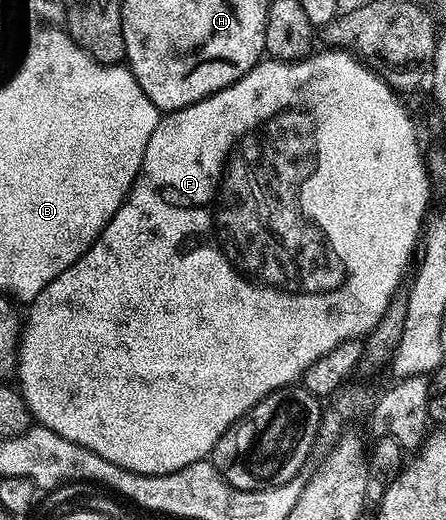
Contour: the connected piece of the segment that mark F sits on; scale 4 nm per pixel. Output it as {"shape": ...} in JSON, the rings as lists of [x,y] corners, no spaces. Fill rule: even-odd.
{"shape":[[[321,51],[306,57],[303,61],[275,61],[273,59],[263,59],[247,71],[236,83],[224,87],[219,93],[214,93],[211,97],[205,97],[195,105],[189,105],[183,109],[176,109],[167,112],[161,118],[148,141],[148,147],[144,151],[142,169],[138,173],[138,178],[134,181],[134,186],[130,189],[126,202],[112,215],[112,219],[104,227],[104,231],[94,240],[92,247],[68,271],[56,275],[36,299],[29,302],[28,309],[30,314],[25,314],[24,324],[20,329],[20,340],[18,343],[18,367],[16,370],[16,381],[20,386],[22,398],[26,400],[26,405],[30,409],[31,418],[41,428],[52,431],[68,443],[76,443],[80,447],[88,447],[100,459],[108,459],[108,463],[116,463],[116,467],[124,467],[133,473],[143,473],[144,475],[164,475],[165,473],[175,473],[192,463],[209,458],[213,454],[216,443],[229,431],[230,426],[238,424],[243,417],[249,413],[257,401],[263,401],[269,393],[276,392],[277,389],[284,389],[293,386],[302,376],[302,372],[312,363],[316,363],[332,347],[344,343],[344,339],[349,337],[361,338],[369,335],[380,323],[380,319],[388,311],[388,307],[394,302],[395,297],[399,296],[402,285],[402,276],[406,273],[406,268],[410,265],[410,256],[420,245],[420,238],[424,232],[424,222],[427,220],[426,204],[430,201],[430,179],[426,175],[426,165],[422,162],[422,153],[418,150],[418,133],[414,130],[414,125],[410,122],[410,117],[406,114],[406,109],[402,106],[403,98],[391,89],[388,83],[384,83],[374,74],[373,69],[362,64],[357,57],[351,56],[345,51]]]}

